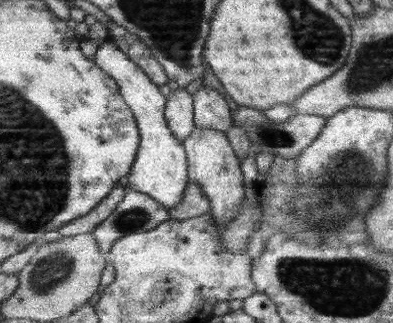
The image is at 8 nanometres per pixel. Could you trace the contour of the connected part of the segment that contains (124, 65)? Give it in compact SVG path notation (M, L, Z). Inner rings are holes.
M108 41L99 47L96 60L98 66L117 79L139 124L142 141L137 162L128 175L128 188L154 196L170 210L178 207L184 201L184 195L192 181L189 174L190 159L185 143L170 128L165 115L169 97L162 93L160 86L138 63L135 63L121 48L118 48L114 41Z

